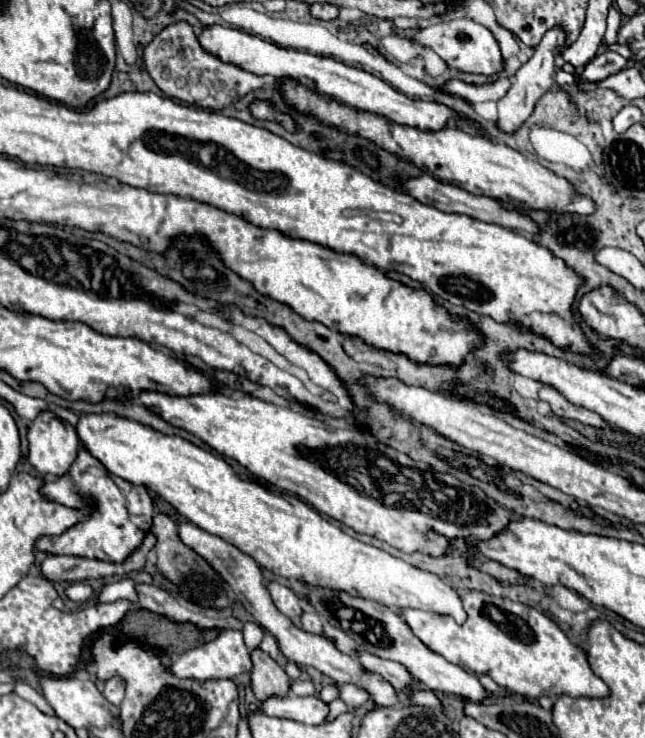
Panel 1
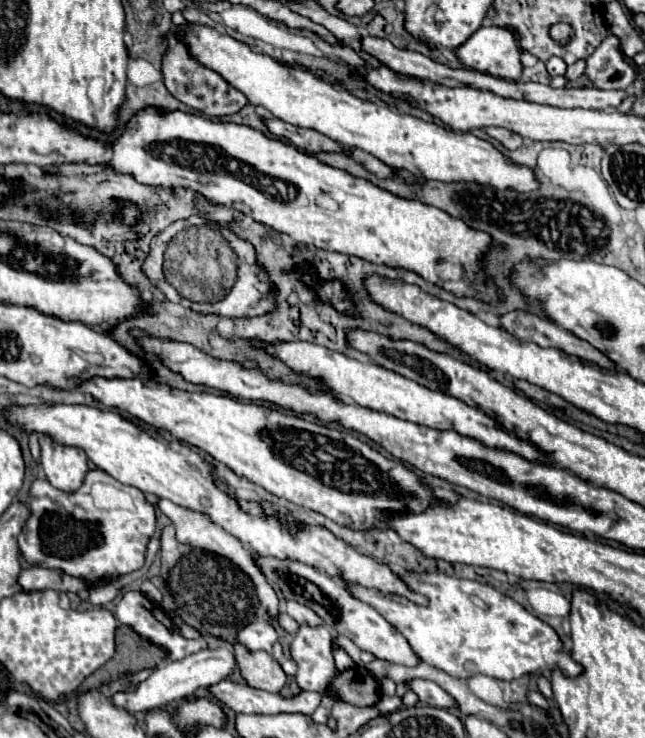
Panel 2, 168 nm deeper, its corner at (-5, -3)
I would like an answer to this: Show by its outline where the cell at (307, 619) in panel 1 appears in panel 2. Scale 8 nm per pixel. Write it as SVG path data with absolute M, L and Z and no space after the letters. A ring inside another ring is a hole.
M300 625L292 643L290 655L298 663L296 683L302 691L316 691L324 695L326 679L338 671L334 667L332 647L330 647L330 629L328 627L306 627Z

